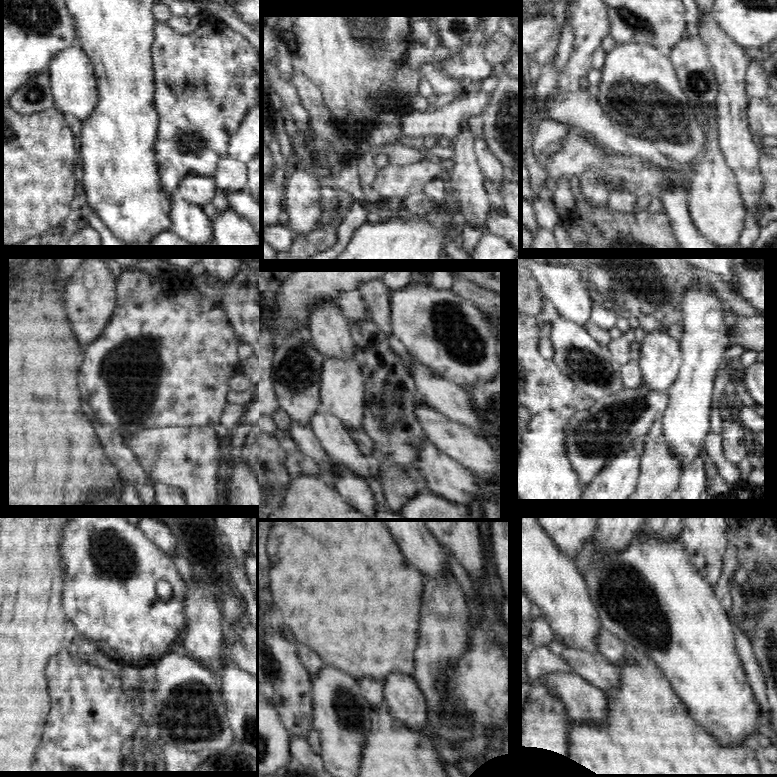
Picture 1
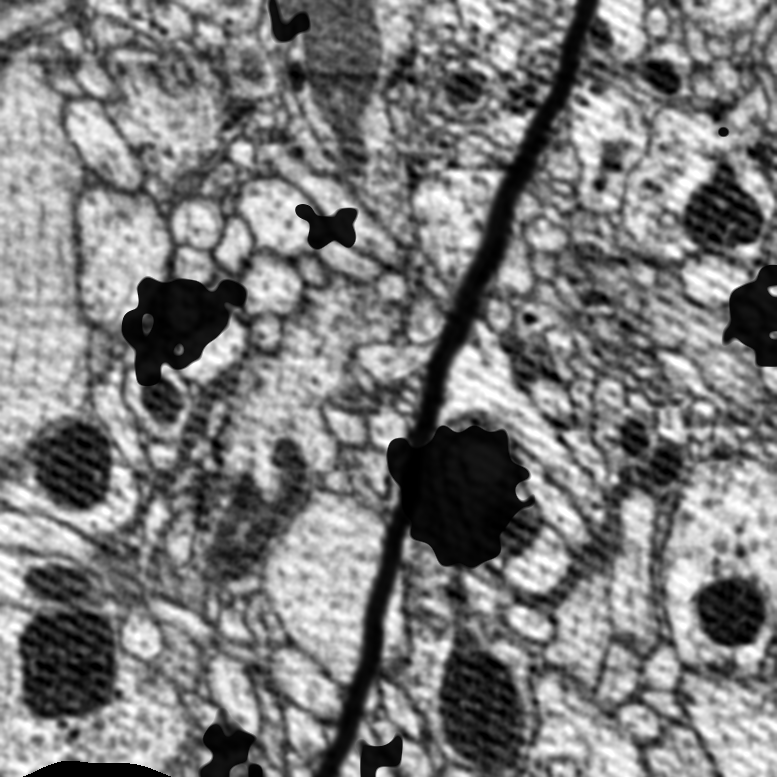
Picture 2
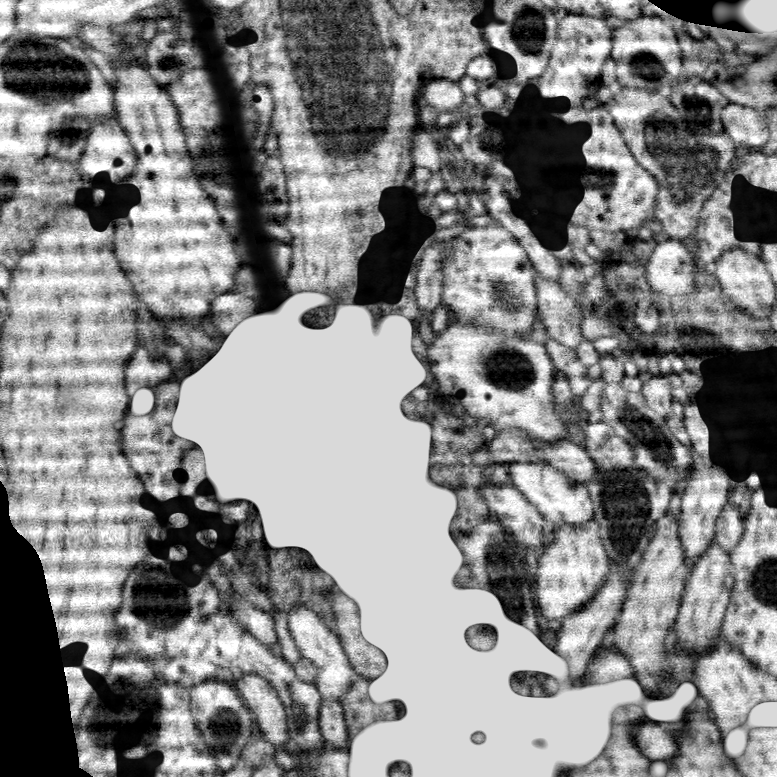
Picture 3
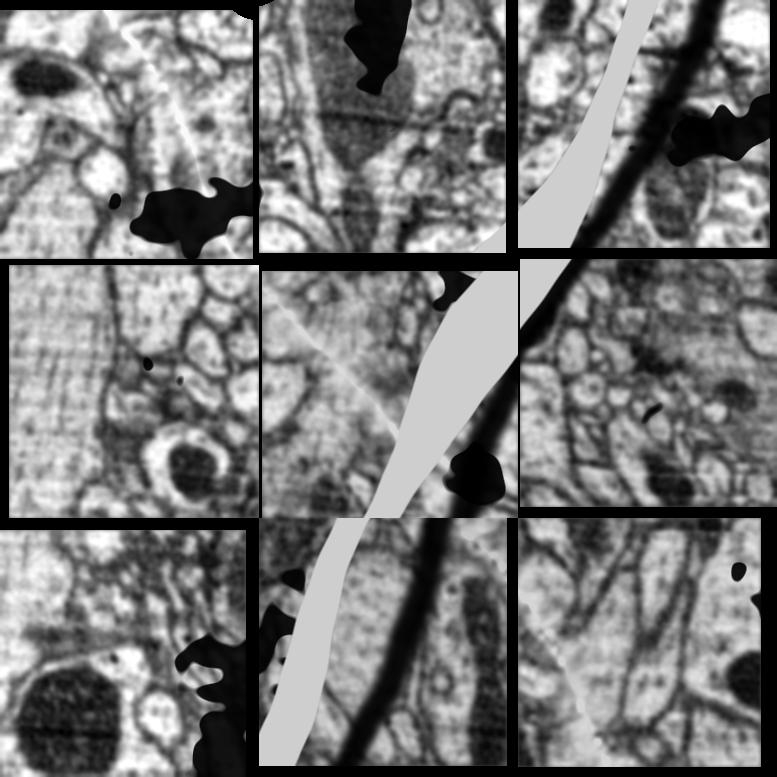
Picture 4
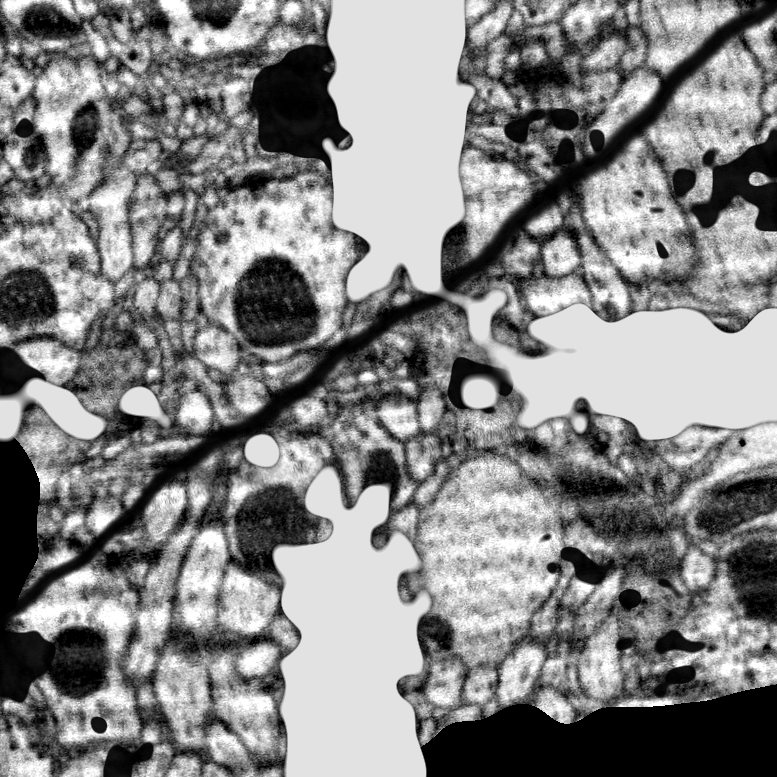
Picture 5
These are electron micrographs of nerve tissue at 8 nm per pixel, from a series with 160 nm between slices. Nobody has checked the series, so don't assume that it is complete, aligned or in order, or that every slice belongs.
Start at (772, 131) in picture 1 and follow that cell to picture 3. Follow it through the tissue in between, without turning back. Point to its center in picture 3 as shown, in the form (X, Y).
(747, 127)

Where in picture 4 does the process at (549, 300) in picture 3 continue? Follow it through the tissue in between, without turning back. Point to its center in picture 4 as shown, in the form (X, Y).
(574, 349)

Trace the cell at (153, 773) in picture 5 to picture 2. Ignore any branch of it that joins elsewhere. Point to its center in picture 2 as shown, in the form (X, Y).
(664, 702)

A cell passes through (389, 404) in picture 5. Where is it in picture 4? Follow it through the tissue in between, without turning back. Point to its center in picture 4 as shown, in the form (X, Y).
(441, 499)

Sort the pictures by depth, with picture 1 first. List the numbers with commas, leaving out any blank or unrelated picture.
1, 3, 4, 2, 5

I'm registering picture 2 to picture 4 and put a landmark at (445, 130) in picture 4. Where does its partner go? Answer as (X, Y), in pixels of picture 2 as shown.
(422, 83)

